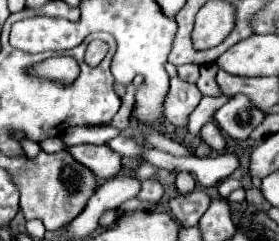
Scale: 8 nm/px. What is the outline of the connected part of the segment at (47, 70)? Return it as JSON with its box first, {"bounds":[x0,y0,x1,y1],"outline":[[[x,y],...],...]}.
{"bounds":[28,56,80,86],"outline":[[[72,56],[48,58],[35,64],[28,71],[34,78],[50,80],[50,82],[56,82],[56,84],[62,84],[62,86],[72,84],[80,74],[78,62]]]}

